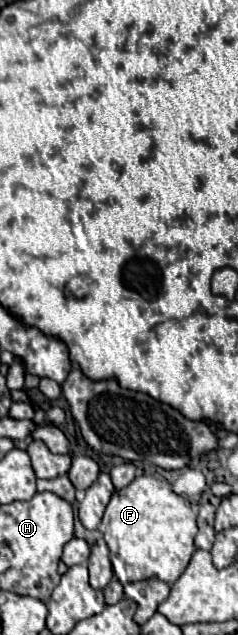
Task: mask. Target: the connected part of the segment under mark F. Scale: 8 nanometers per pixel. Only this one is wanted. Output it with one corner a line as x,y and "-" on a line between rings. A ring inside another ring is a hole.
141,475
133,479
129,487
116,490
98,526
109,545
115,577
121,583
143,581
149,577
173,583
195,553
195,521
197,515
191,511
189,501
177,495
167,481

